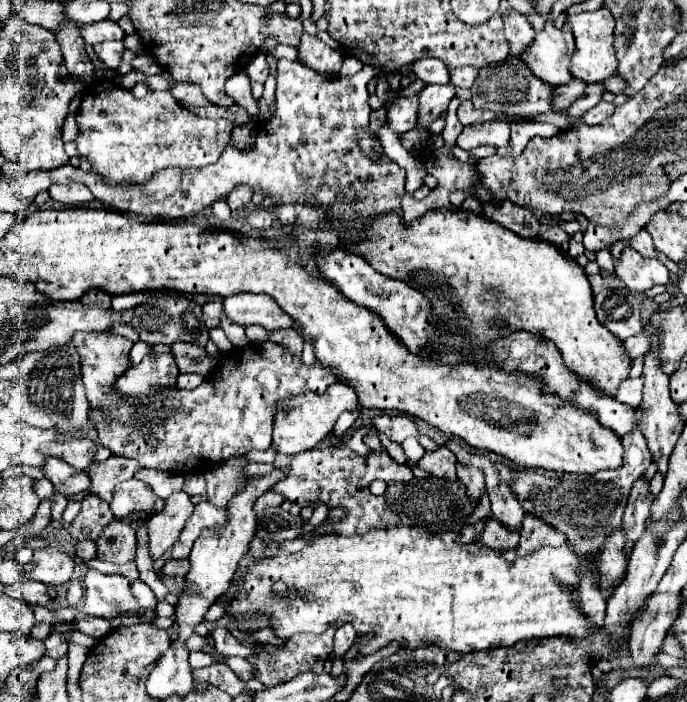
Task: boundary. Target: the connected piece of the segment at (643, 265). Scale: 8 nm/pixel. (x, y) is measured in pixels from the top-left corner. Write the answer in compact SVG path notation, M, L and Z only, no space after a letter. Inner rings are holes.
M632 248L622 250L622 258L616 264L616 276L628 290L644 292L654 284L668 284L670 272L658 258L644 258Z

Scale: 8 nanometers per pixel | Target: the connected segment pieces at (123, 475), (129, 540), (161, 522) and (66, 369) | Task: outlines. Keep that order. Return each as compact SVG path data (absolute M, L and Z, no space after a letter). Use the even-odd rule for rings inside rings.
M110 456L104 462L94 462L90 468L86 468L94 488L90 492L102 496L102 500L110 502L114 498L114 488L124 482L134 478L136 472L140 472L142 466L136 460L122 458L122 456Z
M114 520L102 530L102 536L96 540L96 548L100 560L106 558L114 564L132 562L136 556L136 530L122 520Z
M176 492L166 498L164 508L158 514L152 514L148 520L148 532L150 532L150 554L154 560L158 560L166 550L170 550L170 544L178 538L180 530L184 528L184 522L192 516L194 504L188 494Z
M48 348L42 352L30 352L22 356L20 360L20 384L28 396L26 410L18 410L18 416L34 426L42 428L72 428L82 426L88 420L90 404L84 394L82 384L82 366L80 366L80 354L76 348Z

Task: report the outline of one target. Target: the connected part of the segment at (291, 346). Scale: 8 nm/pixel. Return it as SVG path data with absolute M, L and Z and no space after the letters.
M288 328L288 330L274 330L274 332L270 334L270 340L282 344L284 350L286 350L290 356L294 356L294 358L298 358L298 360L302 358L304 340L302 340L302 336L298 336L298 332L294 332L292 328Z

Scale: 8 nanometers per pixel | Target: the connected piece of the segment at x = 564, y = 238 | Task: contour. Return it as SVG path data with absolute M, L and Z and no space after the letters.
M550 224L542 238L544 238L544 240L548 240L548 242L554 242L556 246L560 246L560 244L564 244L564 242L570 242L570 240L572 240L572 238L564 232L564 228L562 228L562 226L558 226L558 224Z

